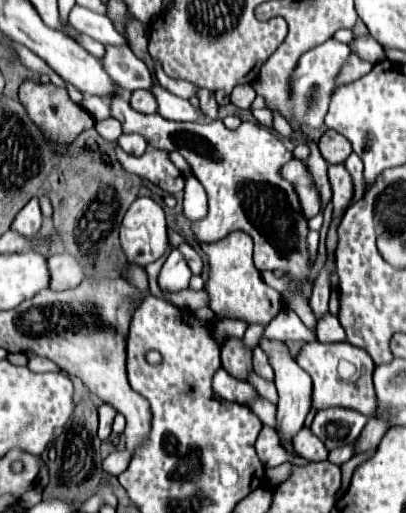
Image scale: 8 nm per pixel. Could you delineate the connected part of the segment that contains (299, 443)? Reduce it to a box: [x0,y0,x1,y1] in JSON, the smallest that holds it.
[293,426,329,462]

